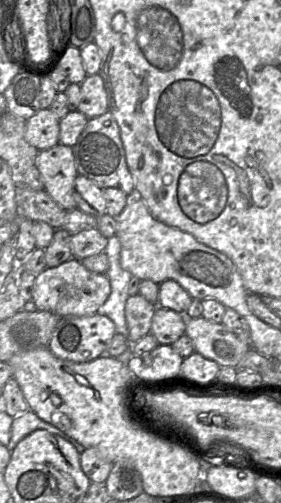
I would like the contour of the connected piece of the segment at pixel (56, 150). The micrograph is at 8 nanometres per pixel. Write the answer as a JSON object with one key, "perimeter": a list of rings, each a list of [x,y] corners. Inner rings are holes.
{"perimeter":[[[57,144],[38,152],[35,166],[41,174],[45,191],[65,211],[77,208],[74,181],[78,176],[72,147]]]}

